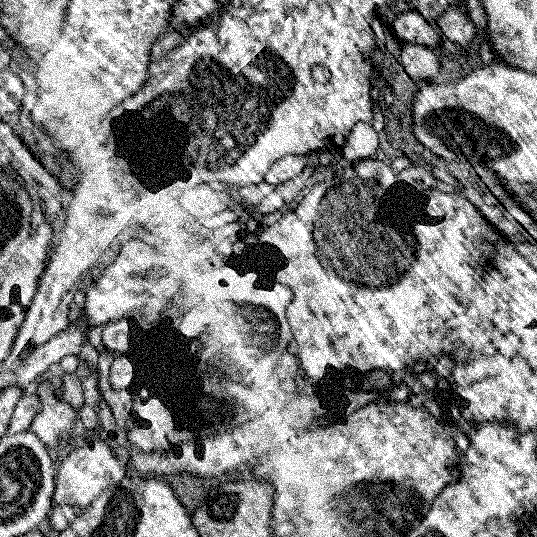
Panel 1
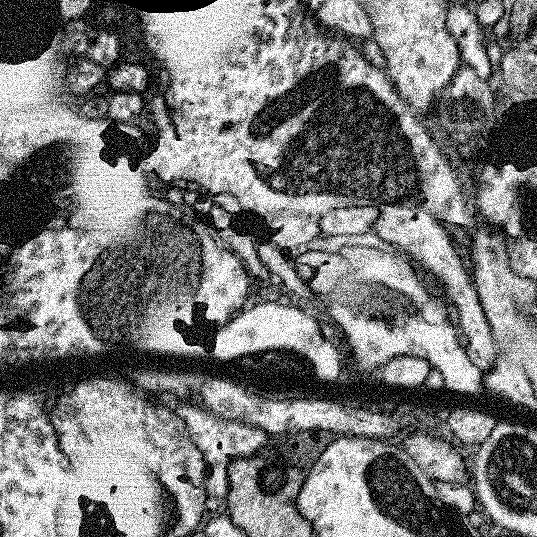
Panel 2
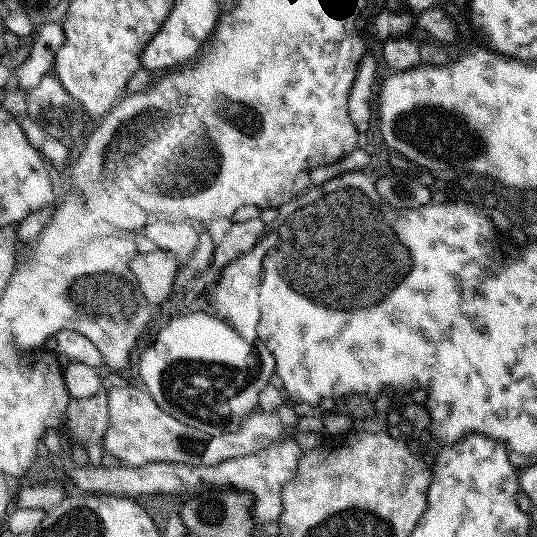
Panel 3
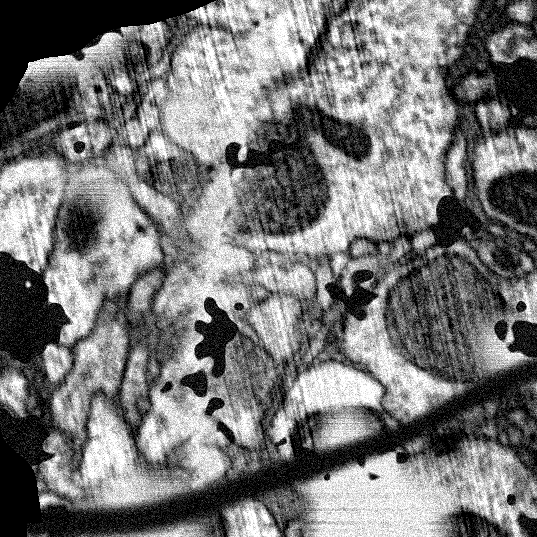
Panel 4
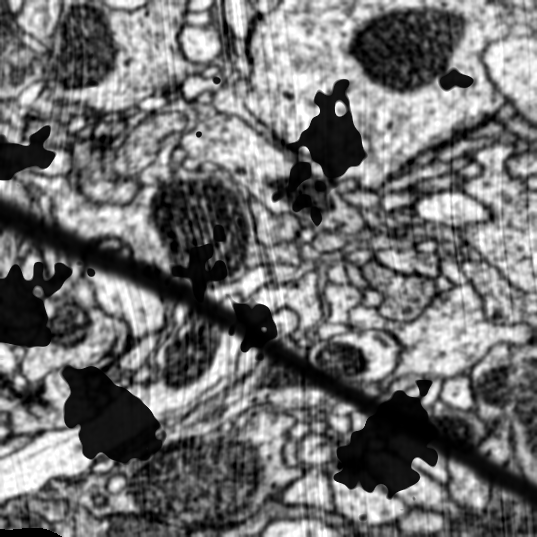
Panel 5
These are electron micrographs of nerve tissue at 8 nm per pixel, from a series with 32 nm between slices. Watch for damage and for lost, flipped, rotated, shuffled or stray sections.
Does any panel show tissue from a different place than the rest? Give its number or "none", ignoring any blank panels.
5

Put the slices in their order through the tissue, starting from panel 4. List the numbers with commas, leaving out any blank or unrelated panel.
4, 3, 2, 1

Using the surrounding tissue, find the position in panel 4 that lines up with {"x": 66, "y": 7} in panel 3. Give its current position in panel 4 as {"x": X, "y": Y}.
{"x": 169, "y": 61}

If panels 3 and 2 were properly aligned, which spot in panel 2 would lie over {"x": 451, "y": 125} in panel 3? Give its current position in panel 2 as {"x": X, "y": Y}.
{"x": 49, "y": 159}

